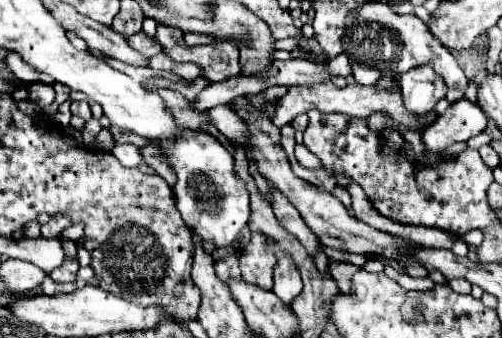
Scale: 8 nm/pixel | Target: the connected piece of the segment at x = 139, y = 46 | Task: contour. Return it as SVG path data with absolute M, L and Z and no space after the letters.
M135 33L135 37L129 37L127 43L129 43L131 47L135 47L139 53L143 53L145 57L151 57L151 55L153 55L153 45L155 45L157 41L147 39L143 33Z

